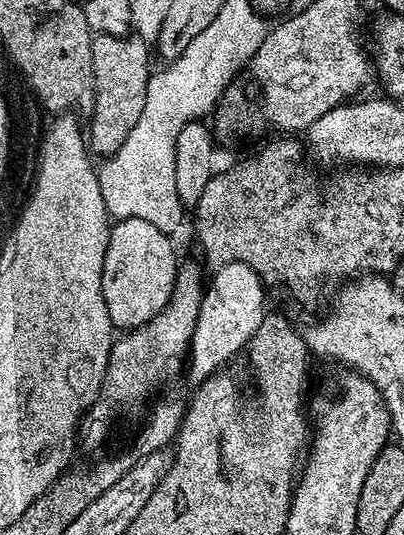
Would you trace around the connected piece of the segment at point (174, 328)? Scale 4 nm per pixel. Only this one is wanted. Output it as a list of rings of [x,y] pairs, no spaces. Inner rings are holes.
[[[179,262],[178,276],[172,289],[172,297],[168,305],[152,321],[134,328],[132,331],[119,334],[110,348],[108,369],[102,382],[100,402],[93,408],[89,416],[90,424],[86,427],[86,439],[92,446],[98,447],[109,429],[110,415],[118,415],[121,411],[134,411],[137,407],[147,406],[146,398],[177,369],[183,366],[193,341],[200,314],[201,299],[205,295],[207,280],[202,279],[201,262]]]

